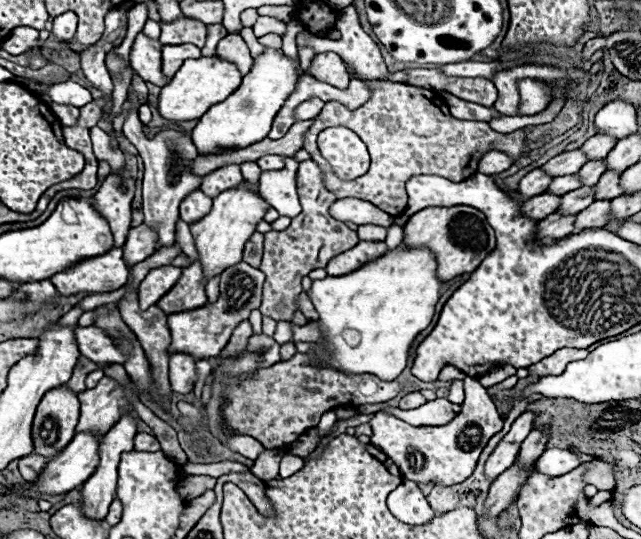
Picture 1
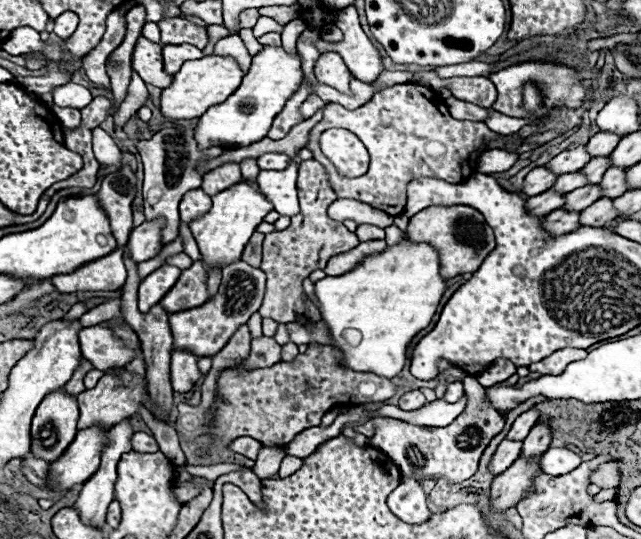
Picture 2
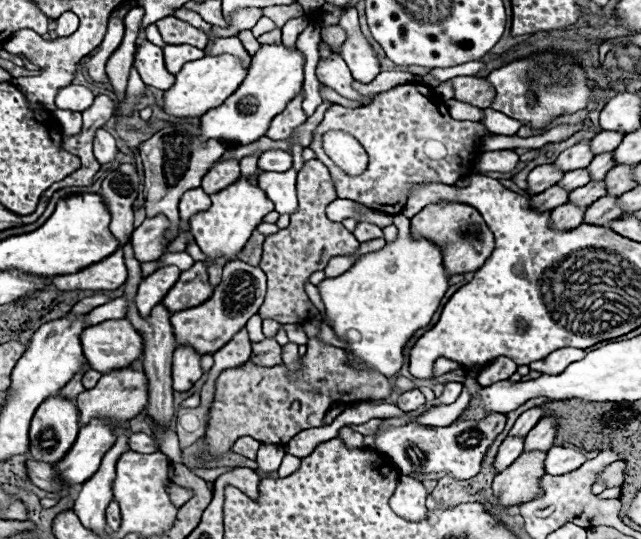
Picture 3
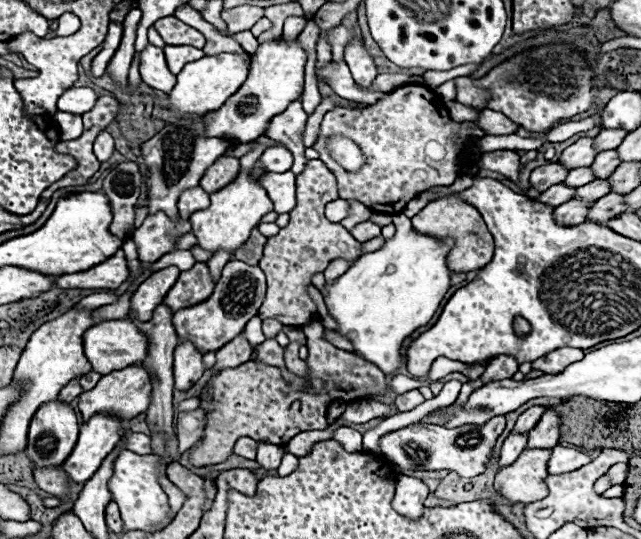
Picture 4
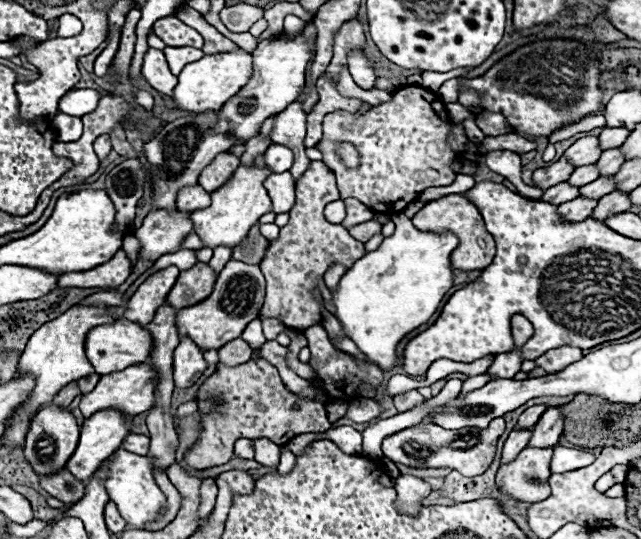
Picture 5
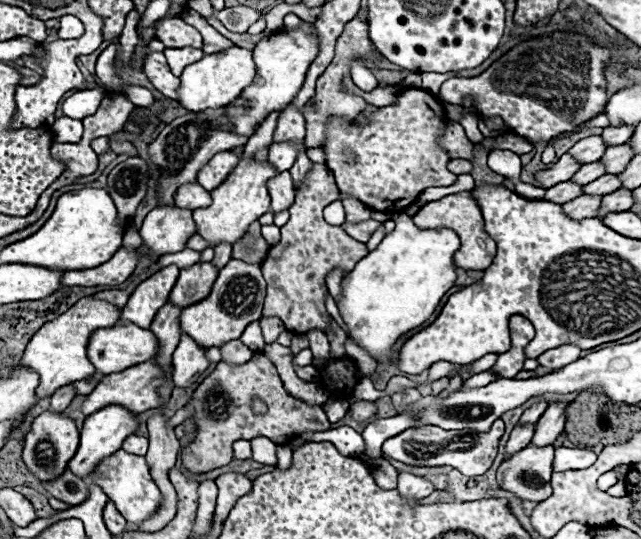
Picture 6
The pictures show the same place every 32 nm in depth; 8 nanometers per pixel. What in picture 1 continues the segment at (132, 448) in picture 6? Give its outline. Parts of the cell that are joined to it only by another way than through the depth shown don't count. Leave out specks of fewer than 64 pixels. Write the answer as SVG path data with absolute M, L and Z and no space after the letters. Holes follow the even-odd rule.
M138 432L136 438L134 438L134 450L140 450L140 452L156 452L160 448L160 442L146 434L146 432Z

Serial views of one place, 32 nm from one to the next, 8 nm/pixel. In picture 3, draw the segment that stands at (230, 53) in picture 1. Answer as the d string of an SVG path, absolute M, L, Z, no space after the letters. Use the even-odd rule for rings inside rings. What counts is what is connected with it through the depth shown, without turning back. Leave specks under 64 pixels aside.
M236 36L216 38L216 40L210 44L210 54L234 54L236 58L240 58L242 66L248 68L248 64L250 64L250 54L246 52L246 48L242 46L242 42L240 42Z

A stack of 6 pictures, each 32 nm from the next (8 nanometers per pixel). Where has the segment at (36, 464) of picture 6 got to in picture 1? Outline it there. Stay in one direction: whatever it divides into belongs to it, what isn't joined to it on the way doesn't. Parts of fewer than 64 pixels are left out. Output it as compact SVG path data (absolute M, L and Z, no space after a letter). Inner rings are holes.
M66 384L46 392L38 404L32 424L34 452L44 458L52 458L58 450L62 450L74 436L78 412L78 394L74 394Z

